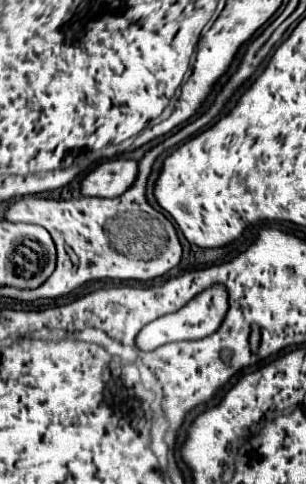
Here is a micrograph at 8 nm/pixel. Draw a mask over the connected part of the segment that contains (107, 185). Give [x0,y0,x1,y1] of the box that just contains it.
[80,160,136,198]

